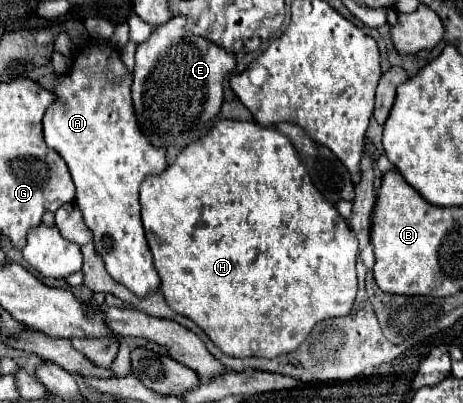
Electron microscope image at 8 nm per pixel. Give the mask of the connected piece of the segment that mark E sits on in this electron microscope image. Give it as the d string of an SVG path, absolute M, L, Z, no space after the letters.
M173 16L169 22L157 26L151 36L137 46L135 52L135 80L133 80L133 106L141 130L153 140L155 146L177 146L185 148L187 144L199 140L205 134L207 124L219 114L223 102L223 78L235 68L235 54L217 46L201 36L191 34L187 28L185 16Z

